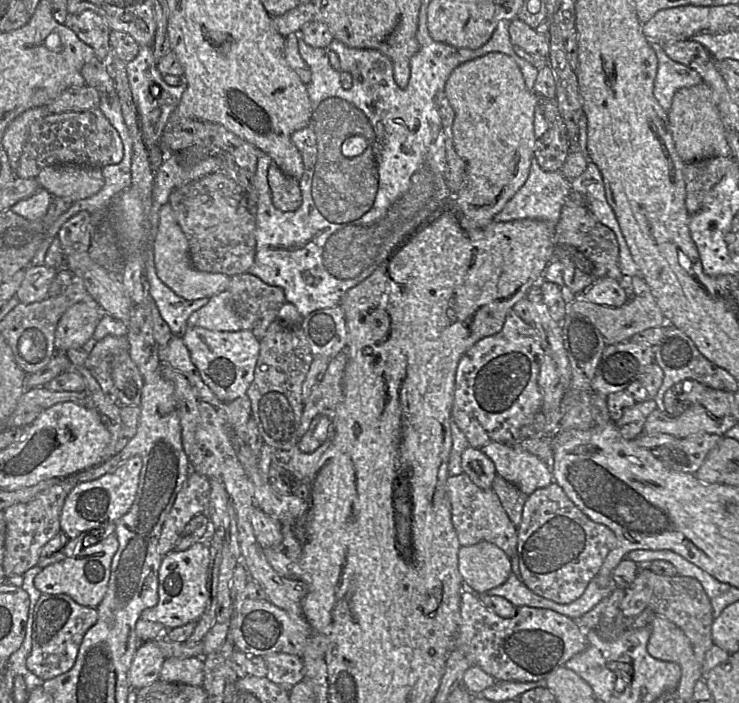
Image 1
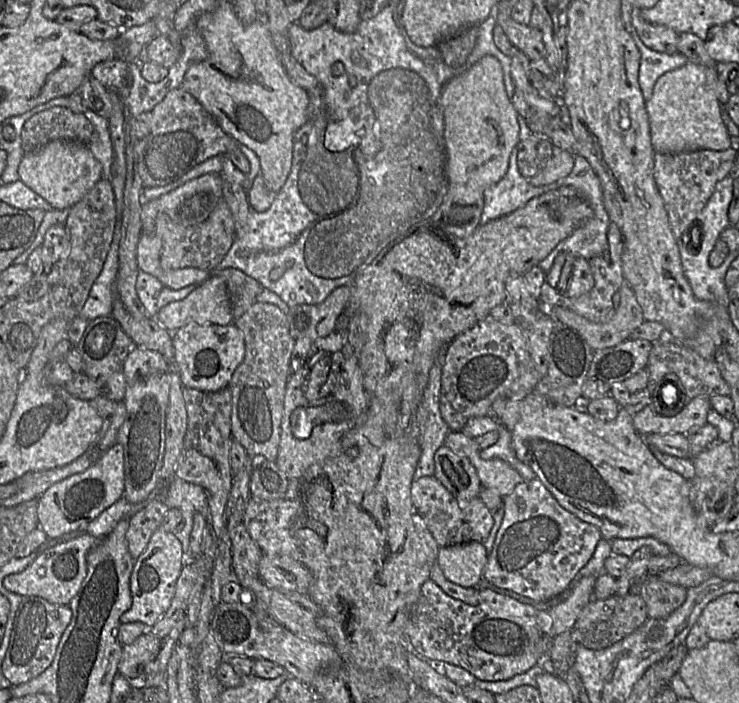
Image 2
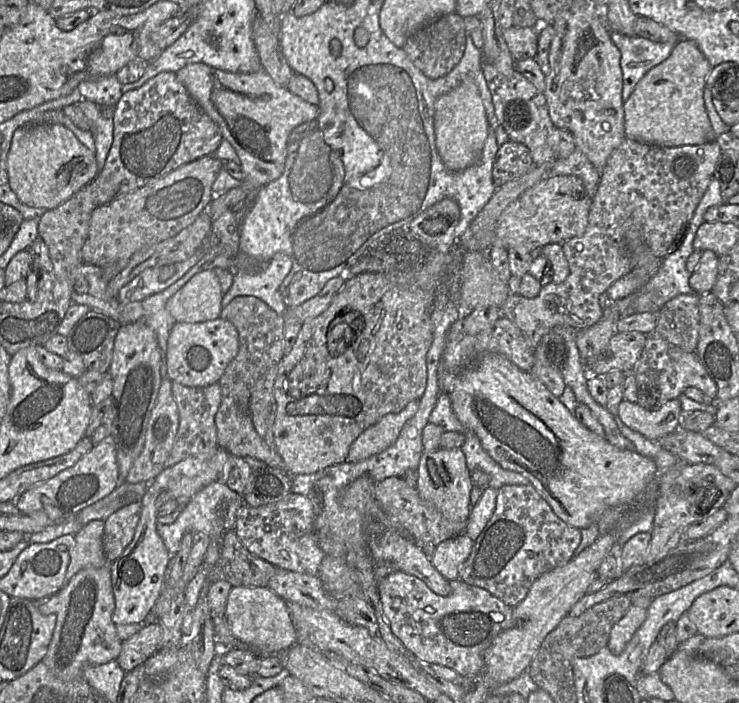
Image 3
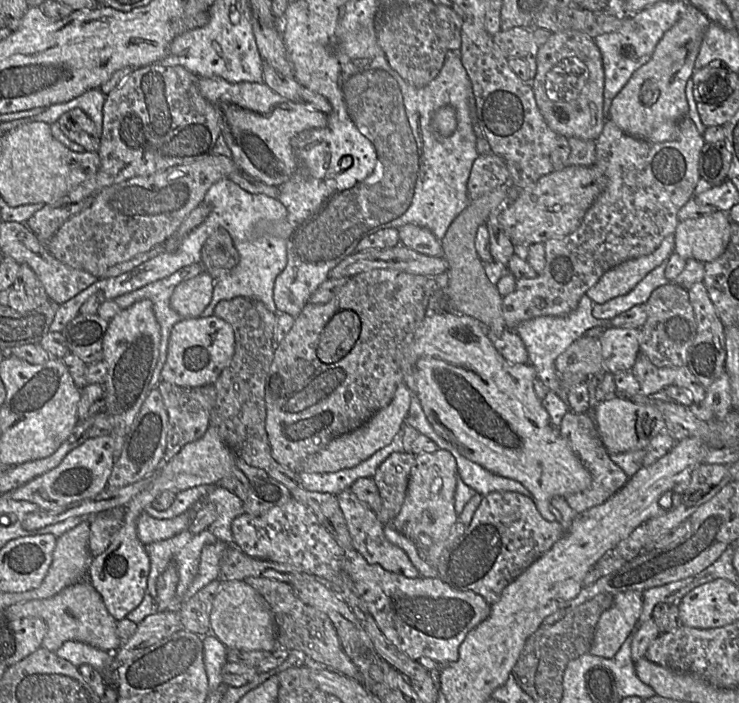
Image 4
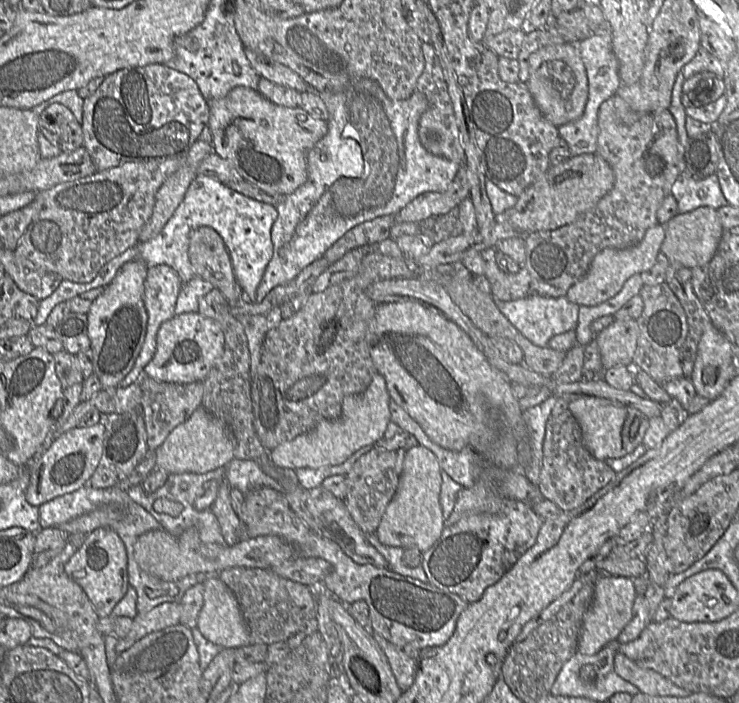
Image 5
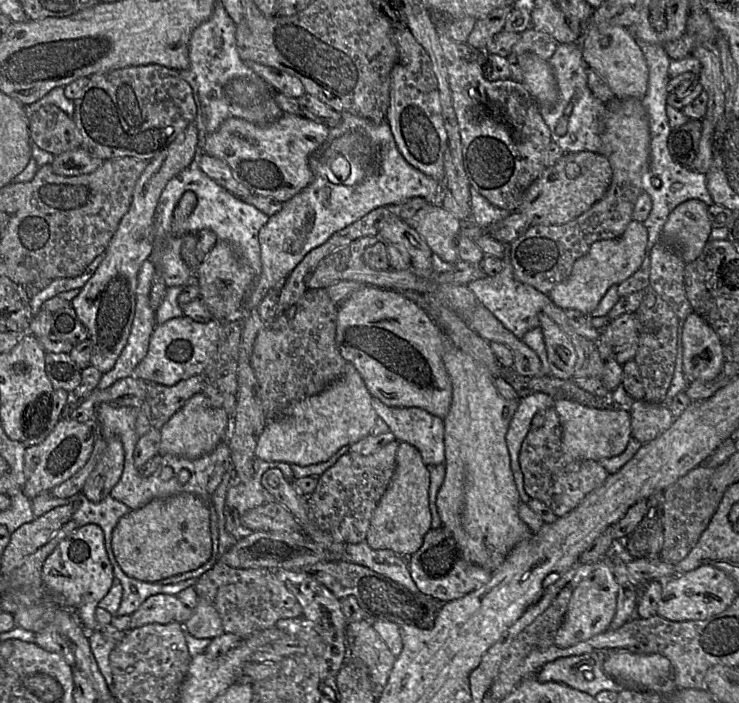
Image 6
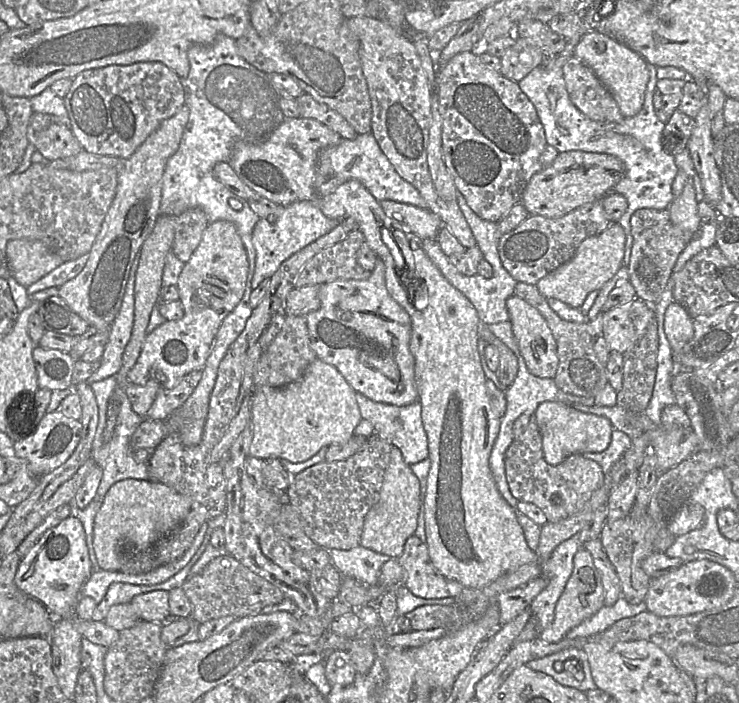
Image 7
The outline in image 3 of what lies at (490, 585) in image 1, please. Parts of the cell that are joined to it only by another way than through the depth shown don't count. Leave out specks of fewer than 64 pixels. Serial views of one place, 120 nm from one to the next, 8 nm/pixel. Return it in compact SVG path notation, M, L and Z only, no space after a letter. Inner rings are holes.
M466 534L444 540L435 546L431 562L447 580L458 580L459 568L470 555L473 544Z

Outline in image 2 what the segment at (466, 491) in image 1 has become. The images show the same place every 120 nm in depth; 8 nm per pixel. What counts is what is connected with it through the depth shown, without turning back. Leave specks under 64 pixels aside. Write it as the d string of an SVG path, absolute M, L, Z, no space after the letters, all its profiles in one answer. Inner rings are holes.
M418 476L411 486L411 499L415 511L440 547L477 541L485 544L494 526L494 513L476 498L459 502L434 476Z

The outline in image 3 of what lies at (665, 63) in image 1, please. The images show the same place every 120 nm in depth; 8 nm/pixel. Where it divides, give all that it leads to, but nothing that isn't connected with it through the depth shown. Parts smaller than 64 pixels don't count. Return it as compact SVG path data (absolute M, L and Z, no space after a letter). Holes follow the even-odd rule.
M611 32L611 40L621 54L624 101L650 69L669 57L675 45L670 42L654 42L641 37L625 36L619 32Z

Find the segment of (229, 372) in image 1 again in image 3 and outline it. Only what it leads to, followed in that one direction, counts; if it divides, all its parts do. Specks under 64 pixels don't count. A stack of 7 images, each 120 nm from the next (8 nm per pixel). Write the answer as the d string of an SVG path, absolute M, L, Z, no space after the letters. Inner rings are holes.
M228 320L176 322L167 343L167 377L187 387L206 387L218 383L238 351L239 334Z

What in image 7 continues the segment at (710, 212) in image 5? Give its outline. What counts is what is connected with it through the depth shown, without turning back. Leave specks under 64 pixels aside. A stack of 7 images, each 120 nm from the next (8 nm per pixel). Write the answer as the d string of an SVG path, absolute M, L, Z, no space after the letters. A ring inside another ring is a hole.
M687 182L682 193L673 200L668 208L672 223L696 234L702 221L698 215L698 202L691 182Z

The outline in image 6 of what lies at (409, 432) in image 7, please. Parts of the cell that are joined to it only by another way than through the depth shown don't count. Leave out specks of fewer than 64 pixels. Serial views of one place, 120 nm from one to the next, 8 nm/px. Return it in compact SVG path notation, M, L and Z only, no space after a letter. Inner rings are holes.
M374 397L371 405L396 440L415 447L426 466L443 466L444 423L441 418L421 408L389 407Z

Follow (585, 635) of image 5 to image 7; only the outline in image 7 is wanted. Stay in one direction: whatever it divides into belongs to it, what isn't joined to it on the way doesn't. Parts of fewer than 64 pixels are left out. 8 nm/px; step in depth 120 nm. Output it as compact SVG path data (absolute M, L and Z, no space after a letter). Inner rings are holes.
M580 548L573 559L573 571L557 601L552 623L540 633L539 638L546 643L558 643L566 638L574 627L590 618L605 605L601 576L593 563L591 554Z

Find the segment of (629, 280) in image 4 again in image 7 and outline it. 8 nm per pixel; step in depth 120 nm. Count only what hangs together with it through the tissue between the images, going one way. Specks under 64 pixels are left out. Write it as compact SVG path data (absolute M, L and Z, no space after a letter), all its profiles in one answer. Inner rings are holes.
M611 223L600 234L586 238L568 262L541 278L535 286L546 299L553 298L579 309L591 292L600 289L624 266L625 247L626 233L623 227Z

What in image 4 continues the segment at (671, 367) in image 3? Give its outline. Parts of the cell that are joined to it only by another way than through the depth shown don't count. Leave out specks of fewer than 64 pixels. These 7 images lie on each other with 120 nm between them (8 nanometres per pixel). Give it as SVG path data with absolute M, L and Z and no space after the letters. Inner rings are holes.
M639 353L632 372L640 383L640 393L644 396L654 397L668 386L677 386L690 390L694 403L705 401L707 388L693 375L687 365L659 368L647 356Z

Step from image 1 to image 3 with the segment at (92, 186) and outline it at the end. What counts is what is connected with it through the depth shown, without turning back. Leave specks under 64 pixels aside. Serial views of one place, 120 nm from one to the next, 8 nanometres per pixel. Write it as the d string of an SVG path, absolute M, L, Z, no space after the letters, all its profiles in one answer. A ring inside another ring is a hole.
M31 122L17 128L7 155L8 185L20 202L51 210L89 184L98 174L95 153L61 124Z

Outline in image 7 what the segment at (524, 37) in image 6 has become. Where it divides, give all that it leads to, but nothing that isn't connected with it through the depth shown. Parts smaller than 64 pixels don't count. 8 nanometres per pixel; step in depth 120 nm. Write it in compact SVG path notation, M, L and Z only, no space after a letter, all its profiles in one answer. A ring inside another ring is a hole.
M516 37L514 45L509 47L501 60L501 75L519 82L532 70L539 67L544 55L526 40Z

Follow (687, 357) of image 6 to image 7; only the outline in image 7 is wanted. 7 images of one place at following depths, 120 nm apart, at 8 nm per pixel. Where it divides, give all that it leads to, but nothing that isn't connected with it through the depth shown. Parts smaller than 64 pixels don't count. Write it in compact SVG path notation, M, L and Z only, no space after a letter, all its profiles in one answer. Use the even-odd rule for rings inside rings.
M673 301L664 313L664 332L672 352L679 352L694 335L693 318L678 303Z

